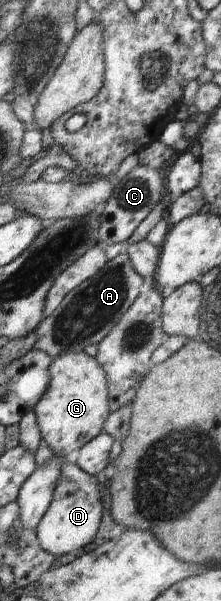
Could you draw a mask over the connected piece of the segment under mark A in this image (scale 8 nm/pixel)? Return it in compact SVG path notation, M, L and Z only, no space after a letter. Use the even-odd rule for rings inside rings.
M121 252L106 262L106 266L98 274L76 286L50 316L41 320L36 328L36 344L33 348L46 352L54 359L67 351L84 351L86 346L98 344L104 336L112 332L112 328L132 306L145 281L132 268L128 254Z

